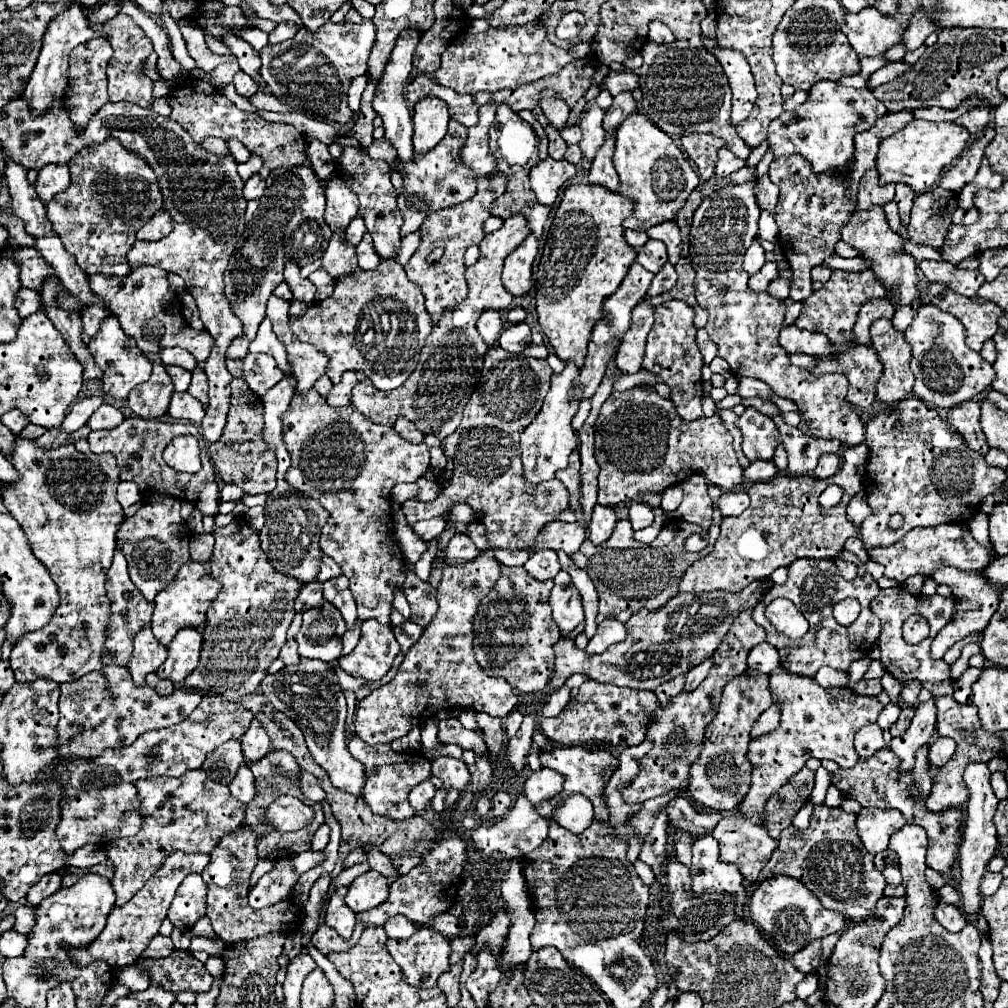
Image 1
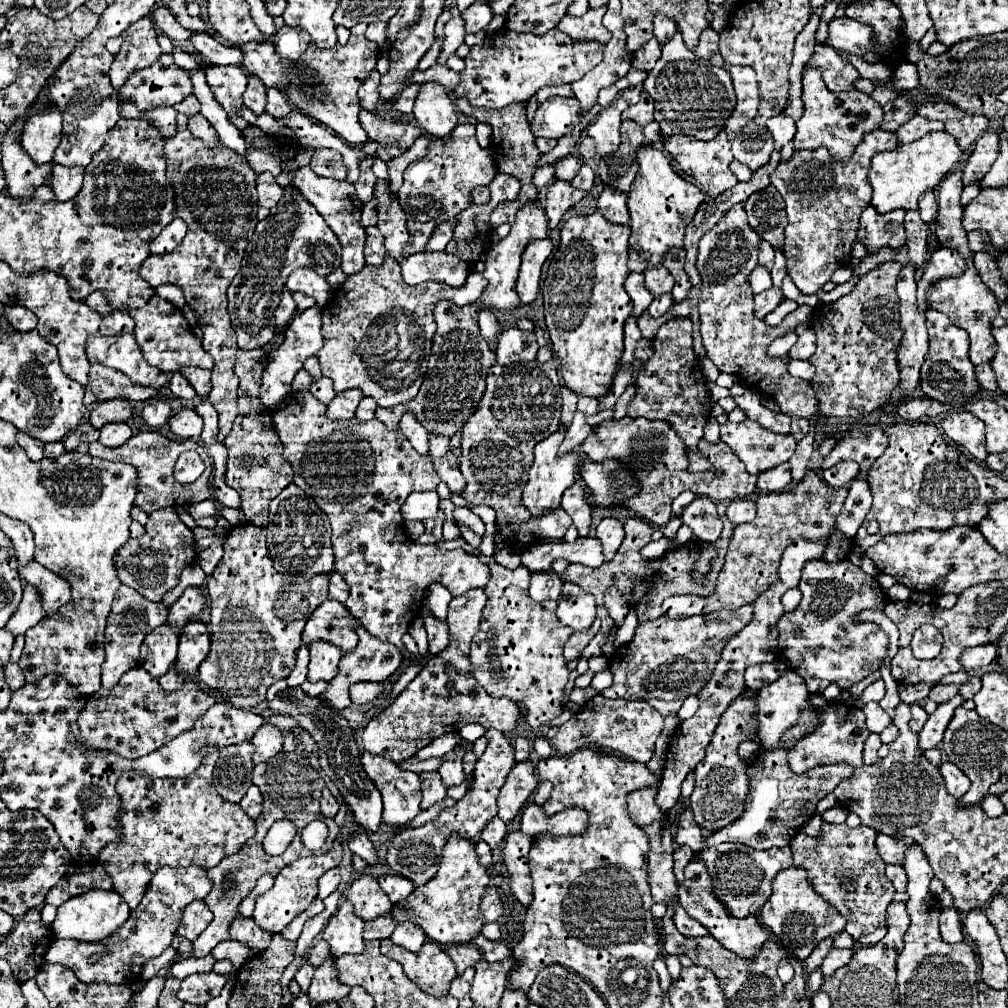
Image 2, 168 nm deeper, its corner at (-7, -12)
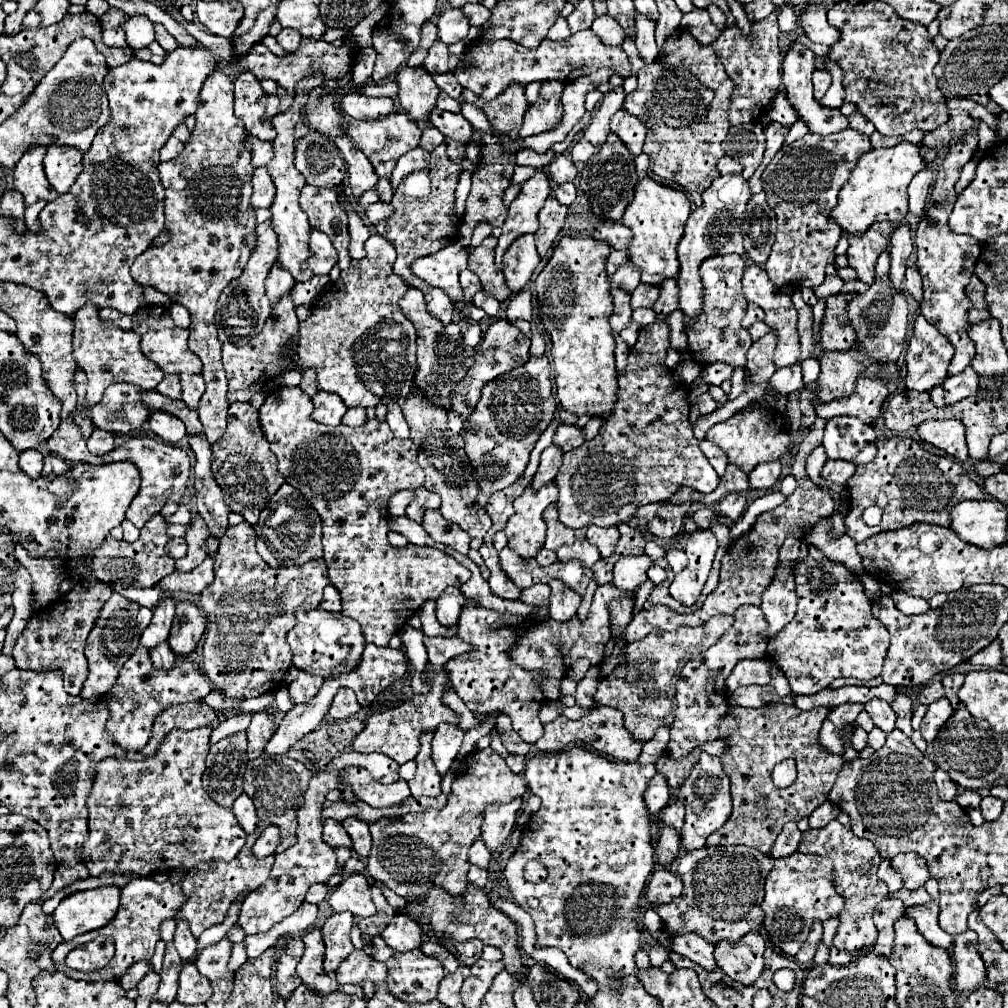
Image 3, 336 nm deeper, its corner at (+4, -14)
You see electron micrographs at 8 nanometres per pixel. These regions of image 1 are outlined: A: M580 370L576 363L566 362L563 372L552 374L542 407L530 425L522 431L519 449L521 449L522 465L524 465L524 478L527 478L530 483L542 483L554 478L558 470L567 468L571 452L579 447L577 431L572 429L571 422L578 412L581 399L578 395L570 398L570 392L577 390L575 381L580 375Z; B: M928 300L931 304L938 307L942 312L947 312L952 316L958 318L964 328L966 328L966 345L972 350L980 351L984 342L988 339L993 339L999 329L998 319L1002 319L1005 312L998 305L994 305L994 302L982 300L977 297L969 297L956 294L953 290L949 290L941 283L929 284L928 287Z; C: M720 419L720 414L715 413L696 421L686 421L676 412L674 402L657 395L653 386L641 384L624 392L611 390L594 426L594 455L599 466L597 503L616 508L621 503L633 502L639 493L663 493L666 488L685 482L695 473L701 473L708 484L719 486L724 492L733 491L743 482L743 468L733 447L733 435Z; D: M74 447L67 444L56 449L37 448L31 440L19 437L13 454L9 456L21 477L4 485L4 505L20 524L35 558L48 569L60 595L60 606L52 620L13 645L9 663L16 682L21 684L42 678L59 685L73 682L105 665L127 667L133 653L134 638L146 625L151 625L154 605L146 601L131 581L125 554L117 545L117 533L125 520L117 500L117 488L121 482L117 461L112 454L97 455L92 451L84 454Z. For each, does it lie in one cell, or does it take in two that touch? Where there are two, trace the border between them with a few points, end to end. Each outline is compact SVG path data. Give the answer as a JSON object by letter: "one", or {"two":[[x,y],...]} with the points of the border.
{"A":"one","B":"one","C":"one","D":{"two":[[116,544],[104,586],[110,608],[101,653],[101,662],[104,665]]}}

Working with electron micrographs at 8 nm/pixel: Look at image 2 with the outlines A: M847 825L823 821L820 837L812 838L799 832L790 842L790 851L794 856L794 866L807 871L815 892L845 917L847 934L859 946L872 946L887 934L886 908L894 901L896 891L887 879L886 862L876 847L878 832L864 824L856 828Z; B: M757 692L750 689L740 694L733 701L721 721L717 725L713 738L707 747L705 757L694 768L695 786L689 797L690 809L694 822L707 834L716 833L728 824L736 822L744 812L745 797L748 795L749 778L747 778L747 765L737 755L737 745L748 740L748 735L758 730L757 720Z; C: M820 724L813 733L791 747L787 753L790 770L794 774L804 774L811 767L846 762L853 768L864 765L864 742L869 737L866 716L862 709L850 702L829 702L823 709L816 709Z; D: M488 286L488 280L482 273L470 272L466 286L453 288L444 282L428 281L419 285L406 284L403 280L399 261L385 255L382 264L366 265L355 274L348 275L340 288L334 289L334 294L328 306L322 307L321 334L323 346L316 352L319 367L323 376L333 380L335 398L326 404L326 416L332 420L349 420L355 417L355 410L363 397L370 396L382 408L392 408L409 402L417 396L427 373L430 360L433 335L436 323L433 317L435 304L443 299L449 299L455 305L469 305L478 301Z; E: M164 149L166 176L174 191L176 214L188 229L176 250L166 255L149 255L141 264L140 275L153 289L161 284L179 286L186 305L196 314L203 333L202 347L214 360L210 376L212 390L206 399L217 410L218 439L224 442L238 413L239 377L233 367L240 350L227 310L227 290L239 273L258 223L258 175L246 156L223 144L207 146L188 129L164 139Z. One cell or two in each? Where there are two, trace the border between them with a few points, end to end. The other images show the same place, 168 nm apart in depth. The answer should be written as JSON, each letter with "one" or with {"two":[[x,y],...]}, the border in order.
{"A":"one","B":"one","C":"one","D":{"two":[[336,393],[345,389],[357,388],[364,396]]},"E":"one"}

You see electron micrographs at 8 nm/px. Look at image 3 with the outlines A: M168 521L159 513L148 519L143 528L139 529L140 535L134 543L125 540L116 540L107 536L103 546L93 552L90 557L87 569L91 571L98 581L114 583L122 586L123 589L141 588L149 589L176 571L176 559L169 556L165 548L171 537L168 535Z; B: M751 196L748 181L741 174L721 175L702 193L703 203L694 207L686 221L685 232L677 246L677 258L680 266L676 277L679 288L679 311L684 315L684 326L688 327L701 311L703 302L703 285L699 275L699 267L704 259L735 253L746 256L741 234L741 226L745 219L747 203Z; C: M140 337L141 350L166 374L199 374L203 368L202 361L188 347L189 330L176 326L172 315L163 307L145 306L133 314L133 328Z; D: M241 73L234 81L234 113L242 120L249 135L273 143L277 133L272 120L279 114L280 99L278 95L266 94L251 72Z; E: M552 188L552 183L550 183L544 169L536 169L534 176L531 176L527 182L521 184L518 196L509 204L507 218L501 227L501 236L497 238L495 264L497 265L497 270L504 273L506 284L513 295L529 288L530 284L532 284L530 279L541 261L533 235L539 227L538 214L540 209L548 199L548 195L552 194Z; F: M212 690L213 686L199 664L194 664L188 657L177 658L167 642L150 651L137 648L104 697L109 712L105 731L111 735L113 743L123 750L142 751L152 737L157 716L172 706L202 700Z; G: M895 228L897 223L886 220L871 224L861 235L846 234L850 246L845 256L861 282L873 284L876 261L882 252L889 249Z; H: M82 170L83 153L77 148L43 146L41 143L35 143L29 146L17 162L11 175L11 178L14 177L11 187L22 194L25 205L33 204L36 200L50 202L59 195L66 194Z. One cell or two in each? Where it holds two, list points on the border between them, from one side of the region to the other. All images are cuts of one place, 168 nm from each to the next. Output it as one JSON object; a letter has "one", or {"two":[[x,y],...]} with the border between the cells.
{"A":"one","B":"one","C":"one","D":"one","E":{"two":[[532,235],[526,233],[518,237],[505,250],[501,262],[501,271]]},"F":{"two":[[149,651],[151,663],[157,669],[169,669],[177,658]]},"G":"one","H":{"two":[[49,146],[42,159],[43,171],[49,186],[58,195]]}}

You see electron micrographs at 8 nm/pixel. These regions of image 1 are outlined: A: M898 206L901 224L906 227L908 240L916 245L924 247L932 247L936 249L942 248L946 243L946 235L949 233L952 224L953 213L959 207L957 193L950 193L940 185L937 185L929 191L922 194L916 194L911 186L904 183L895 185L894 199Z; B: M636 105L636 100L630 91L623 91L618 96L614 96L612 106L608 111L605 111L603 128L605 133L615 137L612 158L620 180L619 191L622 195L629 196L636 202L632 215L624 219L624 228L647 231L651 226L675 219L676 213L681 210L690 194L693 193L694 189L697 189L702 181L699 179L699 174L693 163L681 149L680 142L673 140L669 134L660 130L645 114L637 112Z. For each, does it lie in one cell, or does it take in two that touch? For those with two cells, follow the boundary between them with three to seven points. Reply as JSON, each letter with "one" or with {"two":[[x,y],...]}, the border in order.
{"A":{"two":[[917,194],[913,198],[906,226]]},"B":{"two":[[635,111],[632,111],[617,126],[614,130],[615,136]]}}

